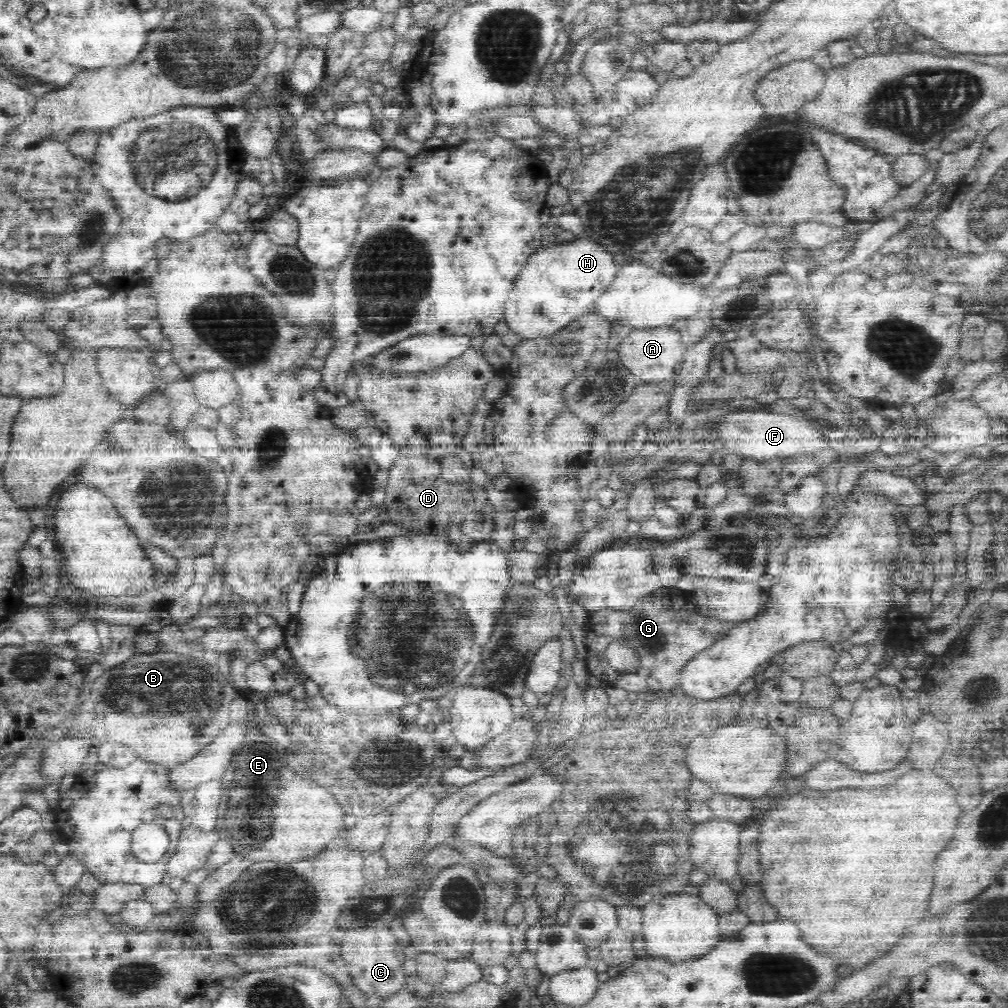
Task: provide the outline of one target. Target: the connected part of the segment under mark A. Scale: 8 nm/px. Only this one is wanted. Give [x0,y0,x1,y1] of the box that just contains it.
[617,326,686,383]

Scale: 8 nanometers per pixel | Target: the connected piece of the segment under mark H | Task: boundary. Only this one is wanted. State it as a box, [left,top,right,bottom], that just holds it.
[503,238,620,339]

